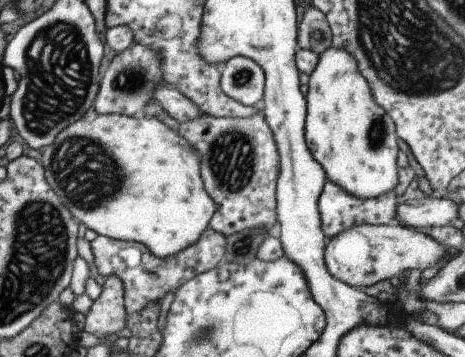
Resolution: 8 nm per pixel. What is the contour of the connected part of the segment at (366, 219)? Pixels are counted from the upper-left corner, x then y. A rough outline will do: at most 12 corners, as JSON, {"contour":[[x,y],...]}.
{"contour":[[327,180],[317,201],[324,236],[361,223],[397,224],[393,189],[360,199]]}

